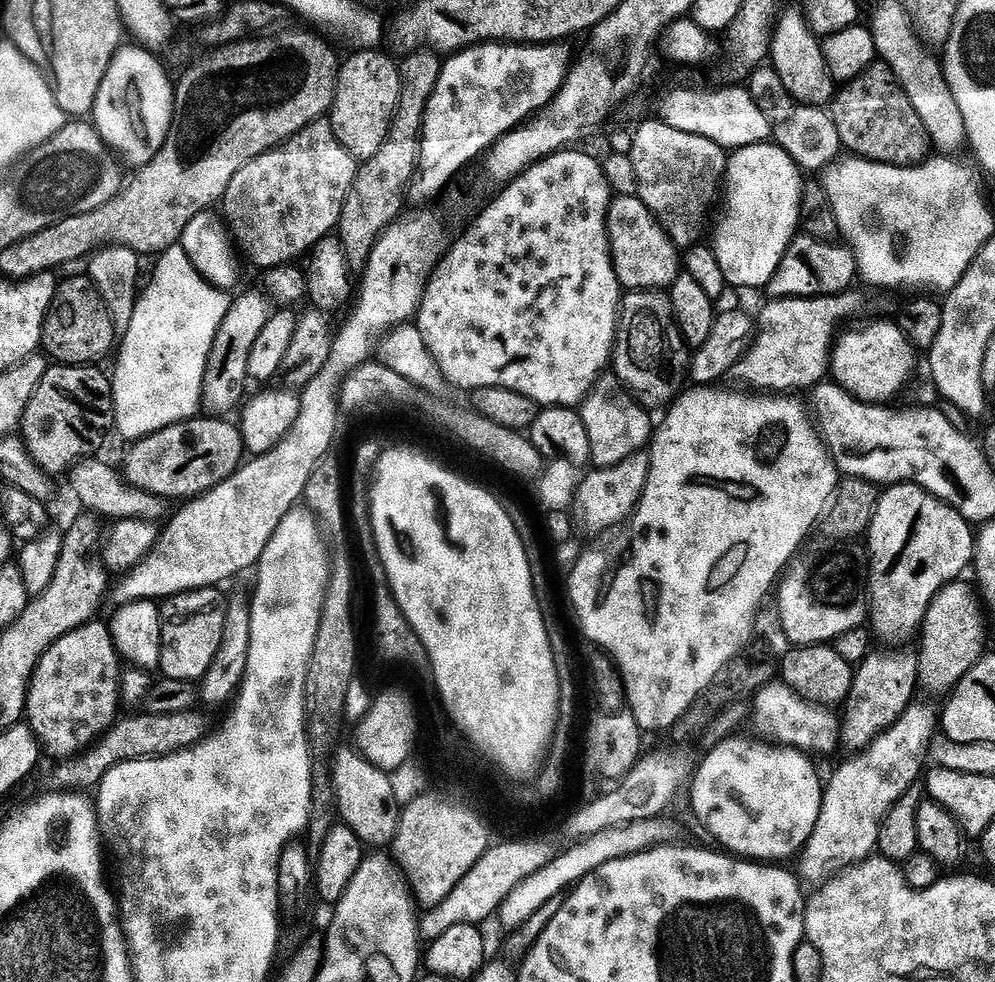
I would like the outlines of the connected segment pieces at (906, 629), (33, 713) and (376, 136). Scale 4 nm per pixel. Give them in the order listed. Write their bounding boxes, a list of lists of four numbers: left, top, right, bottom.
[[866,484,976,640],[25,618,122,762],[329,50,401,162]]

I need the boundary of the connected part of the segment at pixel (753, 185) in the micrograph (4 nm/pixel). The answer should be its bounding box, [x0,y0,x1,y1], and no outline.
[712,142,806,289]

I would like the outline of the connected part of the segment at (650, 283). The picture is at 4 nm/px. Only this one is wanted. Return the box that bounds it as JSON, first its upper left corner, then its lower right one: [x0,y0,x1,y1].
[608,196,682,290]

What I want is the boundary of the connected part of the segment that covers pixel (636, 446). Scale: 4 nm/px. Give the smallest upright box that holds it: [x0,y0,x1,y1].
[578,374,654,468]

